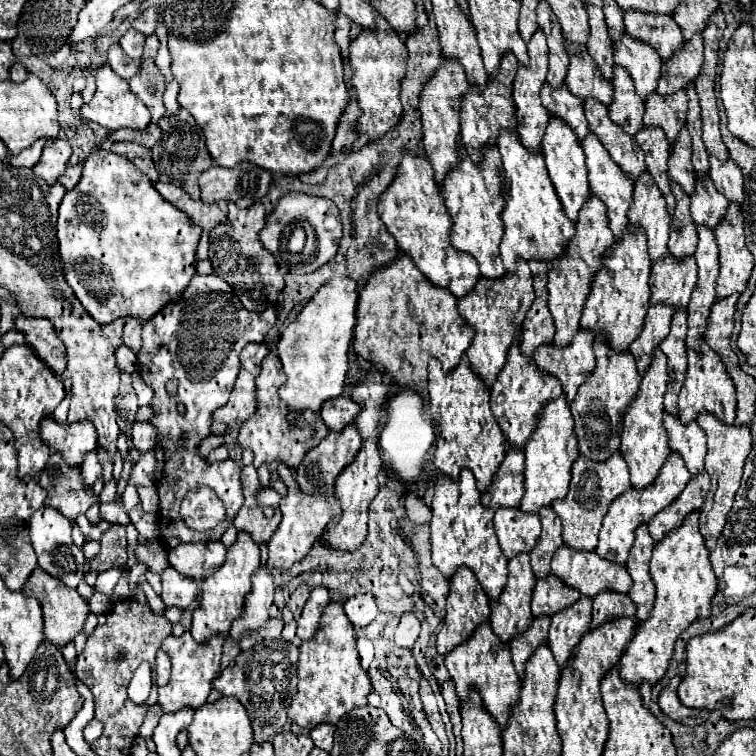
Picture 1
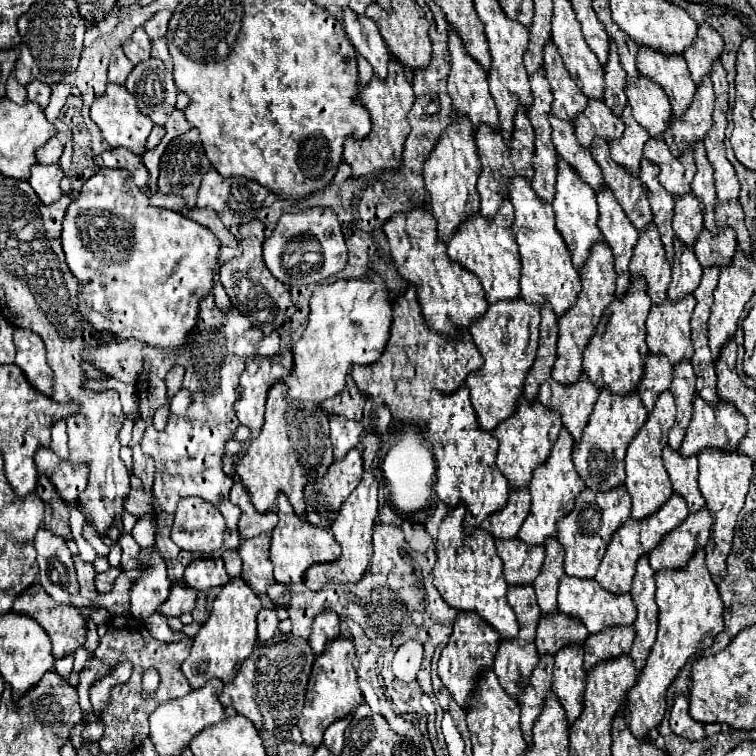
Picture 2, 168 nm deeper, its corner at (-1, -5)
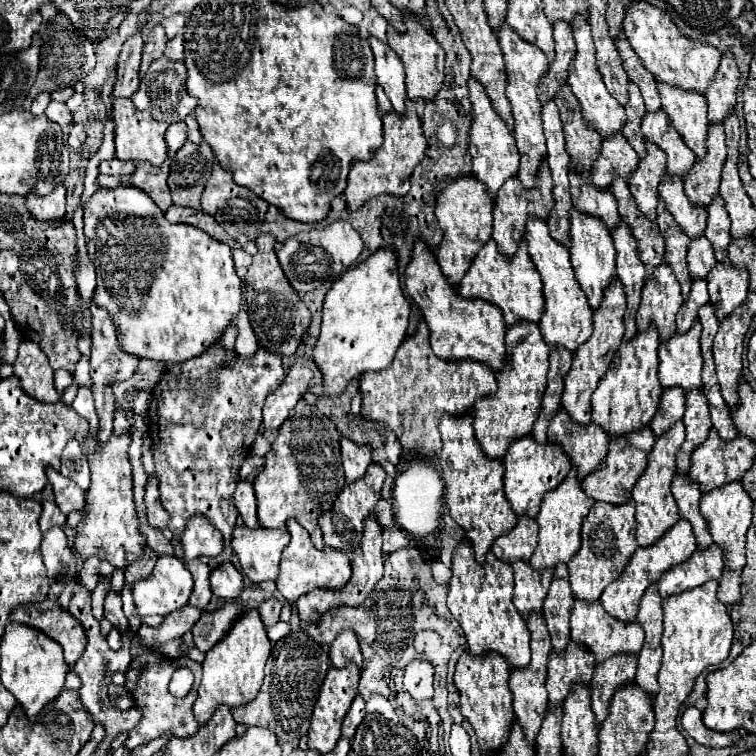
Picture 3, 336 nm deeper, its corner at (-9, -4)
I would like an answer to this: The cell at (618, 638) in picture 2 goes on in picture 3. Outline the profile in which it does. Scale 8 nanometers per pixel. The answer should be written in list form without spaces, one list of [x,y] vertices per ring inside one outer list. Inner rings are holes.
[[[615,655],[613,659],[607,659],[601,667],[595,667],[595,675],[591,681],[591,701],[593,701],[593,713],[597,727],[607,719],[609,715],[609,703],[613,699],[613,693],[633,683],[637,669],[637,657],[633,655]]]

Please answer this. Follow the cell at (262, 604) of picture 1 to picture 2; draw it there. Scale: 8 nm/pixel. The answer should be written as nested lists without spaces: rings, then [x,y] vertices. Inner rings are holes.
[[[261,534],[245,540],[239,546],[239,556],[243,560],[243,576],[249,580],[257,594],[265,594],[269,586],[275,584],[273,562],[269,560],[271,534]]]

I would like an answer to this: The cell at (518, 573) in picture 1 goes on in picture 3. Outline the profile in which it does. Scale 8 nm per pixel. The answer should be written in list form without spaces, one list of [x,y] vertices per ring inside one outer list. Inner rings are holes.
[[[537,615],[537,619],[529,619],[529,631],[531,631],[531,663],[529,667],[525,667],[525,671],[511,671],[511,679],[509,679],[509,687],[513,693],[513,709],[517,715],[517,723],[523,729],[523,735],[527,739],[527,743],[535,745],[535,737],[541,729],[543,717],[547,713],[547,689],[545,689],[545,675],[547,675],[547,661],[549,661],[549,653],[551,653],[551,639],[549,639],[549,631],[545,627],[545,617]]]

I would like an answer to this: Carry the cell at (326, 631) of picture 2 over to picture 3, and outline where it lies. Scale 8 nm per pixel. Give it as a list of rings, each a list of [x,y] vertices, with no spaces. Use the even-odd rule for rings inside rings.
[[[343,631],[329,649],[329,659],[333,667],[345,667],[349,663],[355,663],[357,669],[363,669],[363,655],[357,635],[353,635],[351,631]]]

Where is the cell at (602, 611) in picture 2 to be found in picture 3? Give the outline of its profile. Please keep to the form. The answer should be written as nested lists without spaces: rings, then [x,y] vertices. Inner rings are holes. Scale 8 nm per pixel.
[[[577,603],[571,611],[571,641],[575,641],[579,647],[585,647],[595,655],[597,663],[607,661],[609,657],[617,653],[631,653],[639,655],[643,647],[643,631],[637,621],[633,623],[617,623],[611,619],[611,615],[605,615],[605,609],[601,609],[601,603]]]

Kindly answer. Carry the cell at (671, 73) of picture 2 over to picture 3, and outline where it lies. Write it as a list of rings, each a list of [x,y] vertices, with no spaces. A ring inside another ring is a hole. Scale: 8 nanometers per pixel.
[[[657,83],[663,111],[667,113],[671,125],[681,135],[685,145],[695,153],[697,159],[703,159],[705,141],[707,141],[707,103],[701,95],[689,95],[689,91],[677,91],[677,87],[665,87]]]

